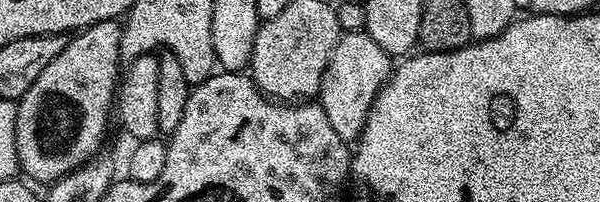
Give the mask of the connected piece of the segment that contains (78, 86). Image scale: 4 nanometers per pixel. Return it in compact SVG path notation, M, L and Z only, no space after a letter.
M115 20L78 31L68 41L65 52L48 64L45 72L33 80L29 92L18 99L17 156L20 171L27 173L32 183L53 183L102 151L99 149L107 134L107 121L113 118L113 103L121 81L119 49L123 46L123 34L124 27Z

